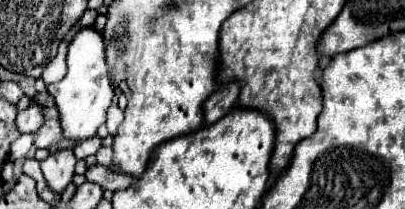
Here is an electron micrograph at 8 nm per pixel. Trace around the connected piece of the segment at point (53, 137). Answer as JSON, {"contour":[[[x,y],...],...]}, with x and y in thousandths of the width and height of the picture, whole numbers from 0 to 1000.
{"contour":[[[109,512],[104,522],[109,589],[104,608],[84,636],[84,703],[89,713],[114,713],[123,684],[138,684],[153,665],[153,617],[148,617],[148,569],[143,569],[143,522]]]}

